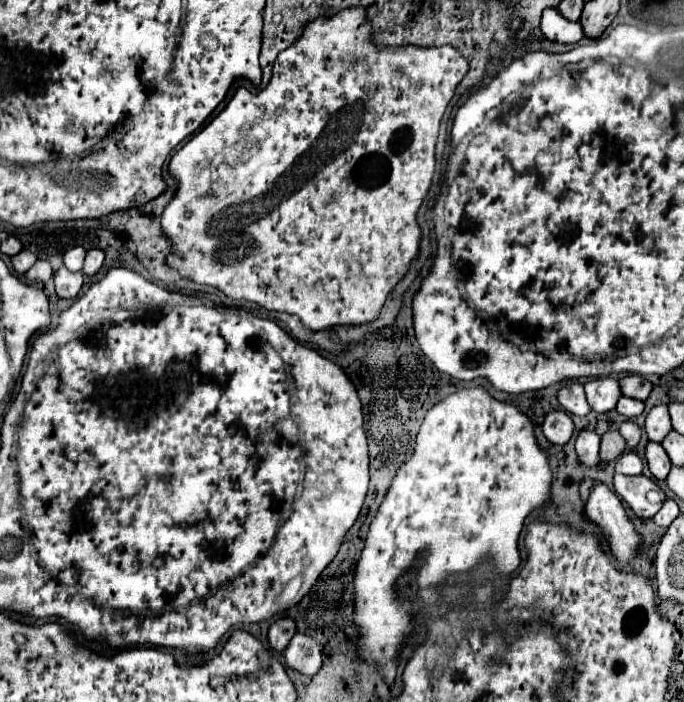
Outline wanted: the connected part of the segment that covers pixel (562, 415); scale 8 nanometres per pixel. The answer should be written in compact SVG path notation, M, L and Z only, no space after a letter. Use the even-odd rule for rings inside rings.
M550 412L542 424L544 436L552 444L566 444L574 434L574 422L566 412Z

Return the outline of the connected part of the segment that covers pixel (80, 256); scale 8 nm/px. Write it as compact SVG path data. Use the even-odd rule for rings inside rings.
M74 246L74 248L70 248L70 250L64 254L64 266L66 266L70 272L78 272L78 270L82 270L84 256L86 256L86 250L84 250L82 246Z

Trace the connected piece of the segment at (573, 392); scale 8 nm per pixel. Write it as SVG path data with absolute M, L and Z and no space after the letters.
M568 382L560 392L558 392L558 402L568 414L574 416L586 416L590 412L590 406L586 402L584 386L580 382Z

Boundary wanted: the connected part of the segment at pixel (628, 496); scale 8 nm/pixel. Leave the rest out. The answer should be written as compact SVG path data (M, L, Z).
M614 474L614 490L638 518L654 518L666 500L662 488L646 476Z

